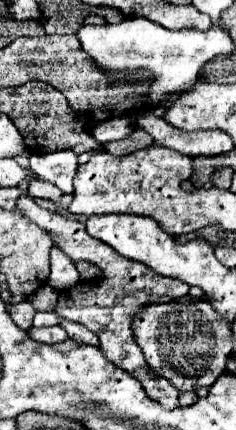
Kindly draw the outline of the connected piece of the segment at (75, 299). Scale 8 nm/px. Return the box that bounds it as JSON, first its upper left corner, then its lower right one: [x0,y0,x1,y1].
[17,194,189,410]

